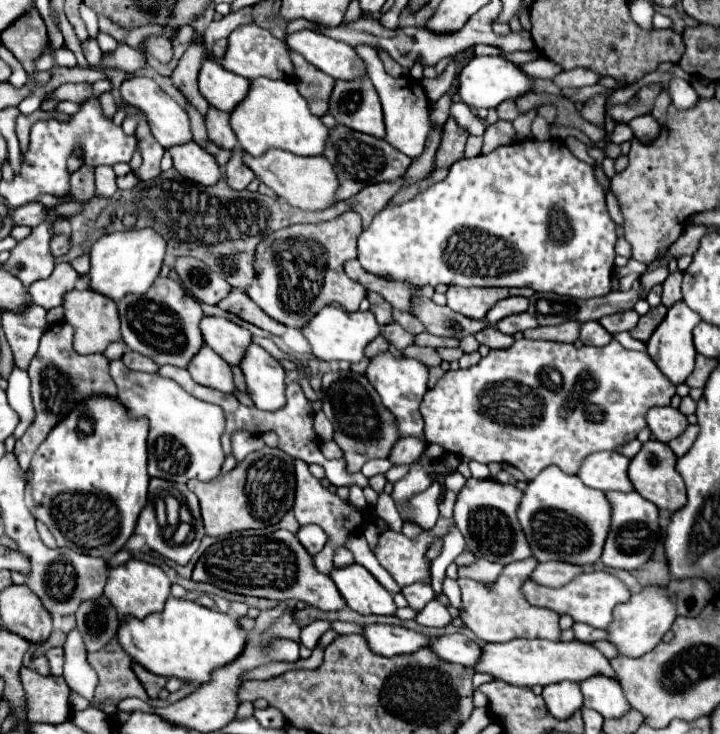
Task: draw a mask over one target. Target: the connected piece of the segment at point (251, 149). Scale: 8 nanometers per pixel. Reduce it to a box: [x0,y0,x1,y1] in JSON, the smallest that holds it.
[230,77,330,157]

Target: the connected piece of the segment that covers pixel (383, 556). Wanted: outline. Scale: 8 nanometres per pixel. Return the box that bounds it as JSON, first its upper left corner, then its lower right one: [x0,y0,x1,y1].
[376,517,454,587]

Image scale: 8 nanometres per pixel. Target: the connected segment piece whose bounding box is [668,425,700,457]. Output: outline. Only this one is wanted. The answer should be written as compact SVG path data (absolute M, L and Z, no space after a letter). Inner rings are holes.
M688 425L686 427L686 431L680 435L680 437L676 437L676 439L672 439L668 445L670 445L670 449L678 455L678 457L682 457L684 453L688 453L688 449L692 447L692 443L694 443L694 439L698 437L698 425Z

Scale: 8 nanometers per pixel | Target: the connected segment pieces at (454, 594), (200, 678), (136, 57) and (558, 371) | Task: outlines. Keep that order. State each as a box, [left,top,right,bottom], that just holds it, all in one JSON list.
[[442,577,460,609],[116,599,248,685],[102,43,146,75],[420,339,676,481]]

